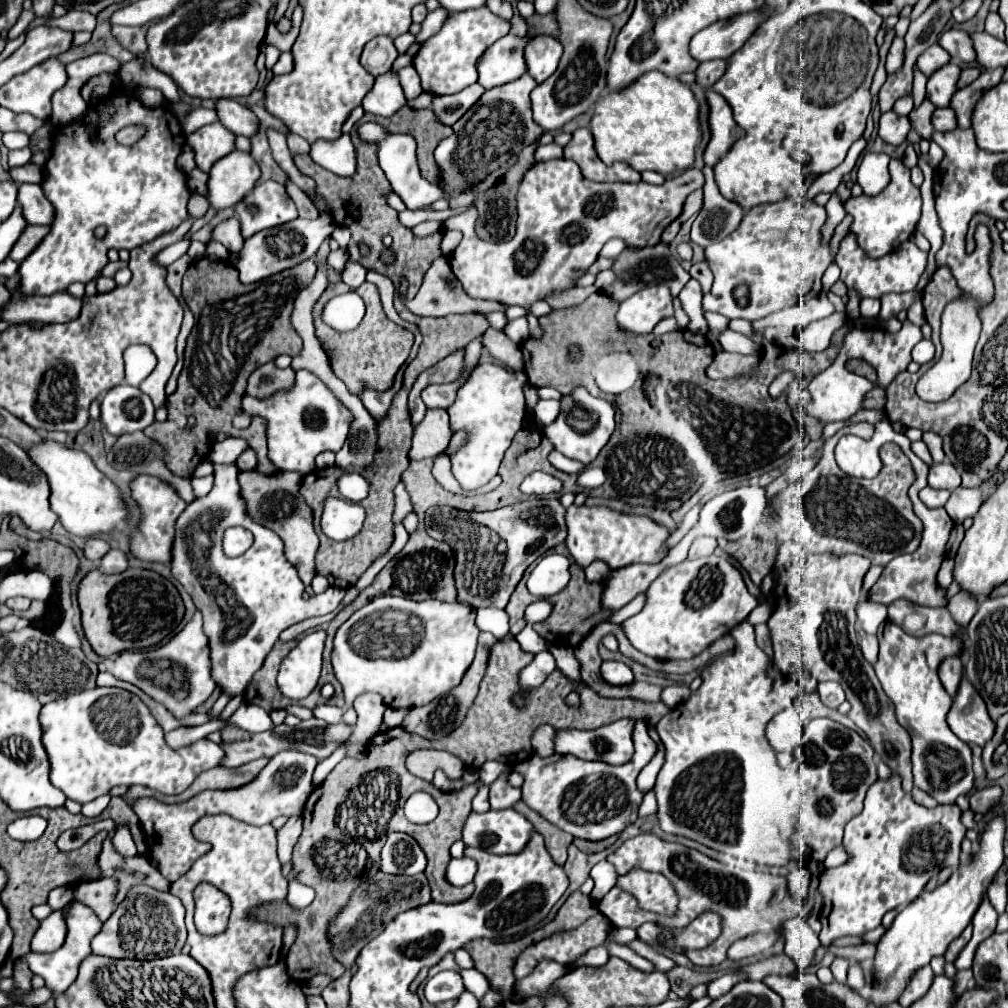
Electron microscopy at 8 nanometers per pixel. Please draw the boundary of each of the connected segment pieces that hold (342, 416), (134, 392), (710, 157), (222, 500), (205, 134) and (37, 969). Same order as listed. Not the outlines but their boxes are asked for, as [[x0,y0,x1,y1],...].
[[234,369,352,473],[100,385,154,437],[704,89,740,167],[172,463,346,697],[188,123,234,171],[24,901,102,997]]

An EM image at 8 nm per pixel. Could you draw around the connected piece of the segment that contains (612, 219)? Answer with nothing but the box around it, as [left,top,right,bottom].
[444,159,704,307]

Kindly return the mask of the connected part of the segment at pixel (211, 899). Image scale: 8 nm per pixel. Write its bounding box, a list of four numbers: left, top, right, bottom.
[194,883,230,935]

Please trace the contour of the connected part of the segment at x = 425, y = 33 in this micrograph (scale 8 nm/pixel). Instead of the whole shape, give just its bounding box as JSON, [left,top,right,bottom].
[416,7,448,43]

